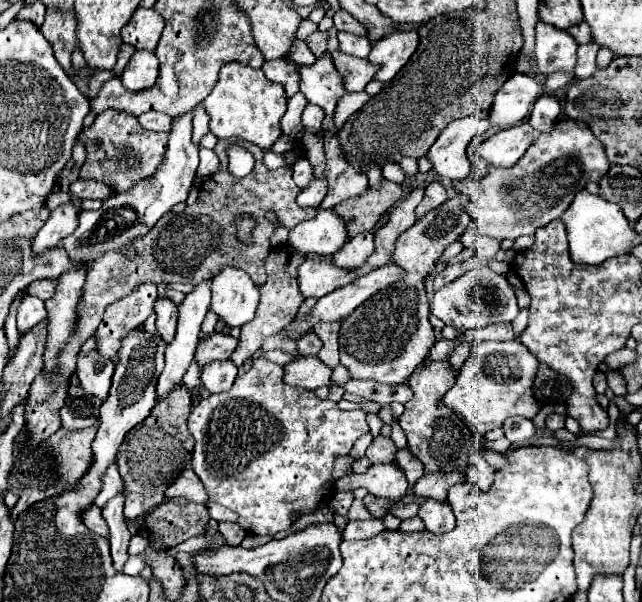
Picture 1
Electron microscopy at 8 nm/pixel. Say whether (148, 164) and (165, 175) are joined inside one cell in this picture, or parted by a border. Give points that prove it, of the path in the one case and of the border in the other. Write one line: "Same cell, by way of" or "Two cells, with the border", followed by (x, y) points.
Two cells, with the border (113, 193), (127, 192), (136, 182), (148, 179), (156, 173), (160, 164), (163, 163), (168, 147), (169, 132)

